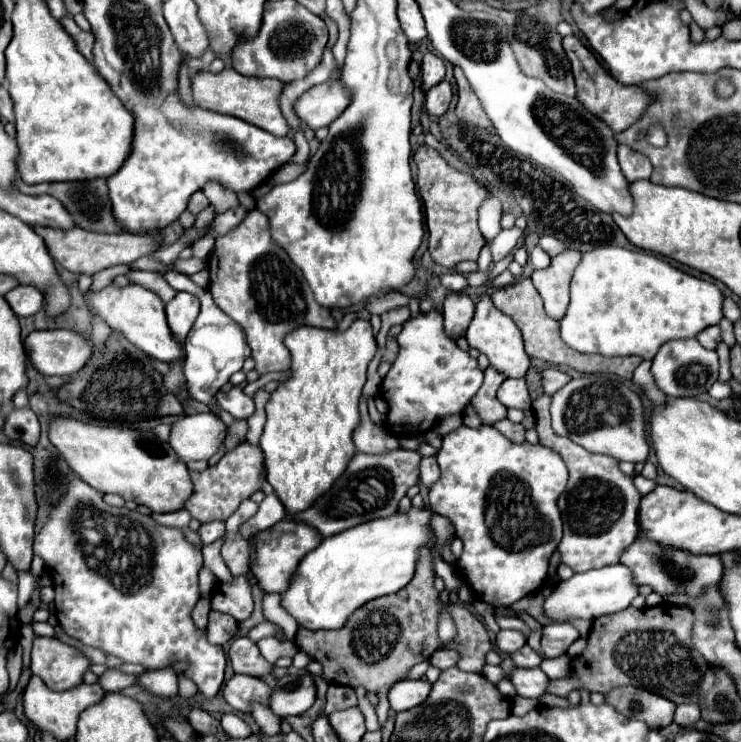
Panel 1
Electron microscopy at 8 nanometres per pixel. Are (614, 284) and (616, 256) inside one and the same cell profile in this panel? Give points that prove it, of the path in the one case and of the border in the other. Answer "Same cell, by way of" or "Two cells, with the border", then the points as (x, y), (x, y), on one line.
Same cell, by way of (616, 279)

